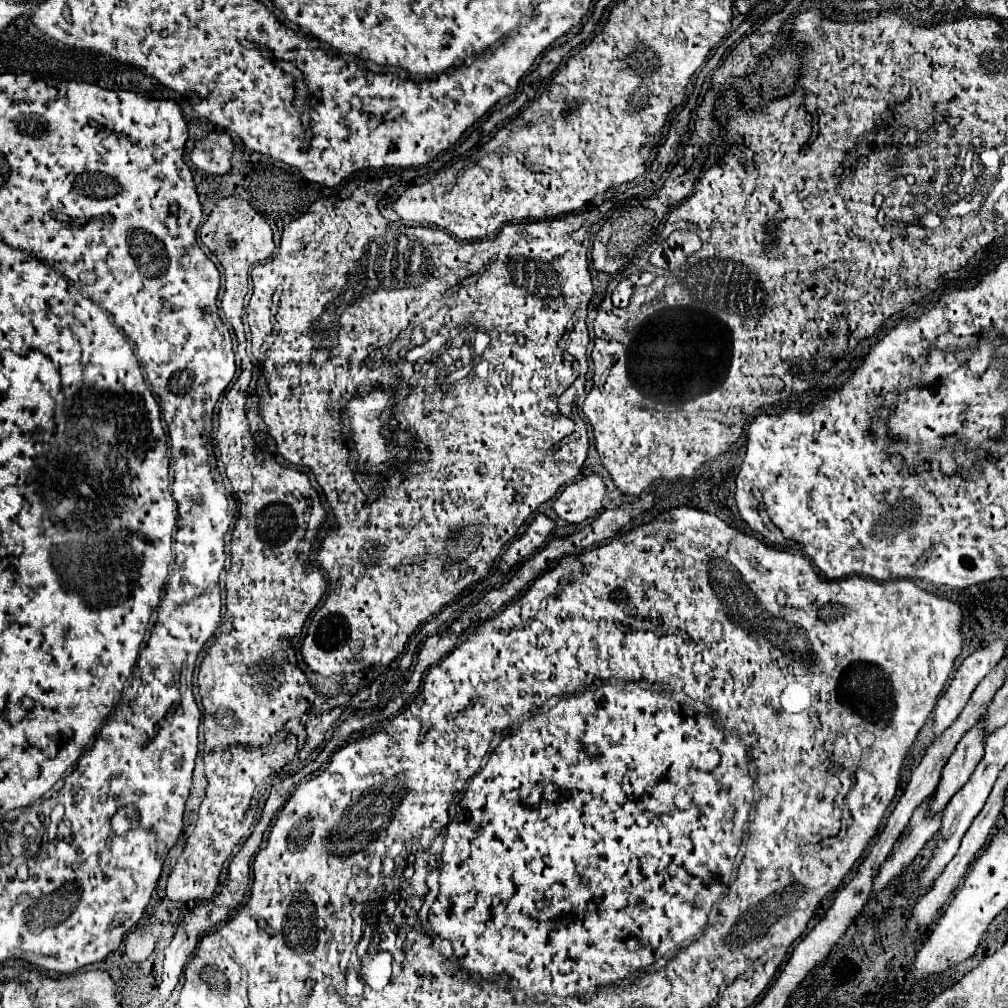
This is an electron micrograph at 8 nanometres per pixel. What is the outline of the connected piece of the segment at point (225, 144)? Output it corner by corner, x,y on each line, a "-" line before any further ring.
211,132
207,138
199,140
191,152
191,162
207,174
225,174
231,169
234,143
225,132

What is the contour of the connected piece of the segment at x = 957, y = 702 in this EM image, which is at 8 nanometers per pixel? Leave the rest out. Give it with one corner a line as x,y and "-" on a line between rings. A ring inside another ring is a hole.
999,638
965,658
965,662
959,666
959,670
955,672
953,680
949,682
947,690
943,692
943,696
935,706
933,740
941,738
943,732
955,722
955,718
959,718
975,686
989,674
993,666
1001,662
1005,654
1005,646
1007,646
1007,638

